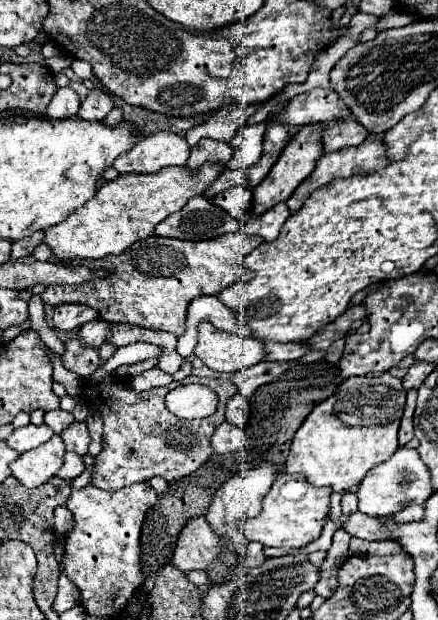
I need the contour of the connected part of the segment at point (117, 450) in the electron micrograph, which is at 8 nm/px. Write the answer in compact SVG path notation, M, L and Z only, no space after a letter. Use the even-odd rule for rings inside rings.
M113 375L99 383L91 383L85 387L85 403L95 405L105 429L105 445L99 457L95 459L95 475L93 485L99 489L111 491L121 489L131 483L149 481L151 477L163 477L167 481L179 481L191 475L197 467L201 467L211 455L213 447L209 437L213 429L225 421L225 403L231 395L237 393L237 387L227 379L201 379L201 377L185 377L183 381L173 381L165 387L135 393L127 387L127 381L119 381ZM189 384L201 384L215 391L219 405L211 417L205 419L181 419L173 415L165 407L165 395L169 391Z

